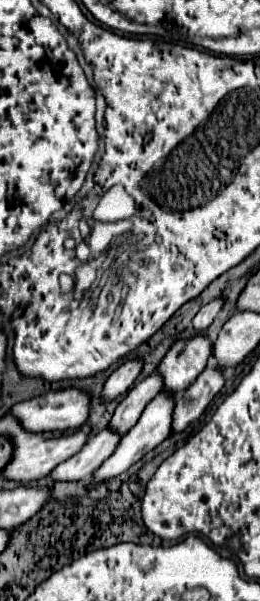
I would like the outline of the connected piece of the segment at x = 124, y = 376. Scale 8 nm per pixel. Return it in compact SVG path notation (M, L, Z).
M127 361L119 369L115 369L103 385L101 399L103 401L113 401L113 399L125 395L131 389L131 385L135 383L137 375L141 373L141 365L143 365L141 361Z

